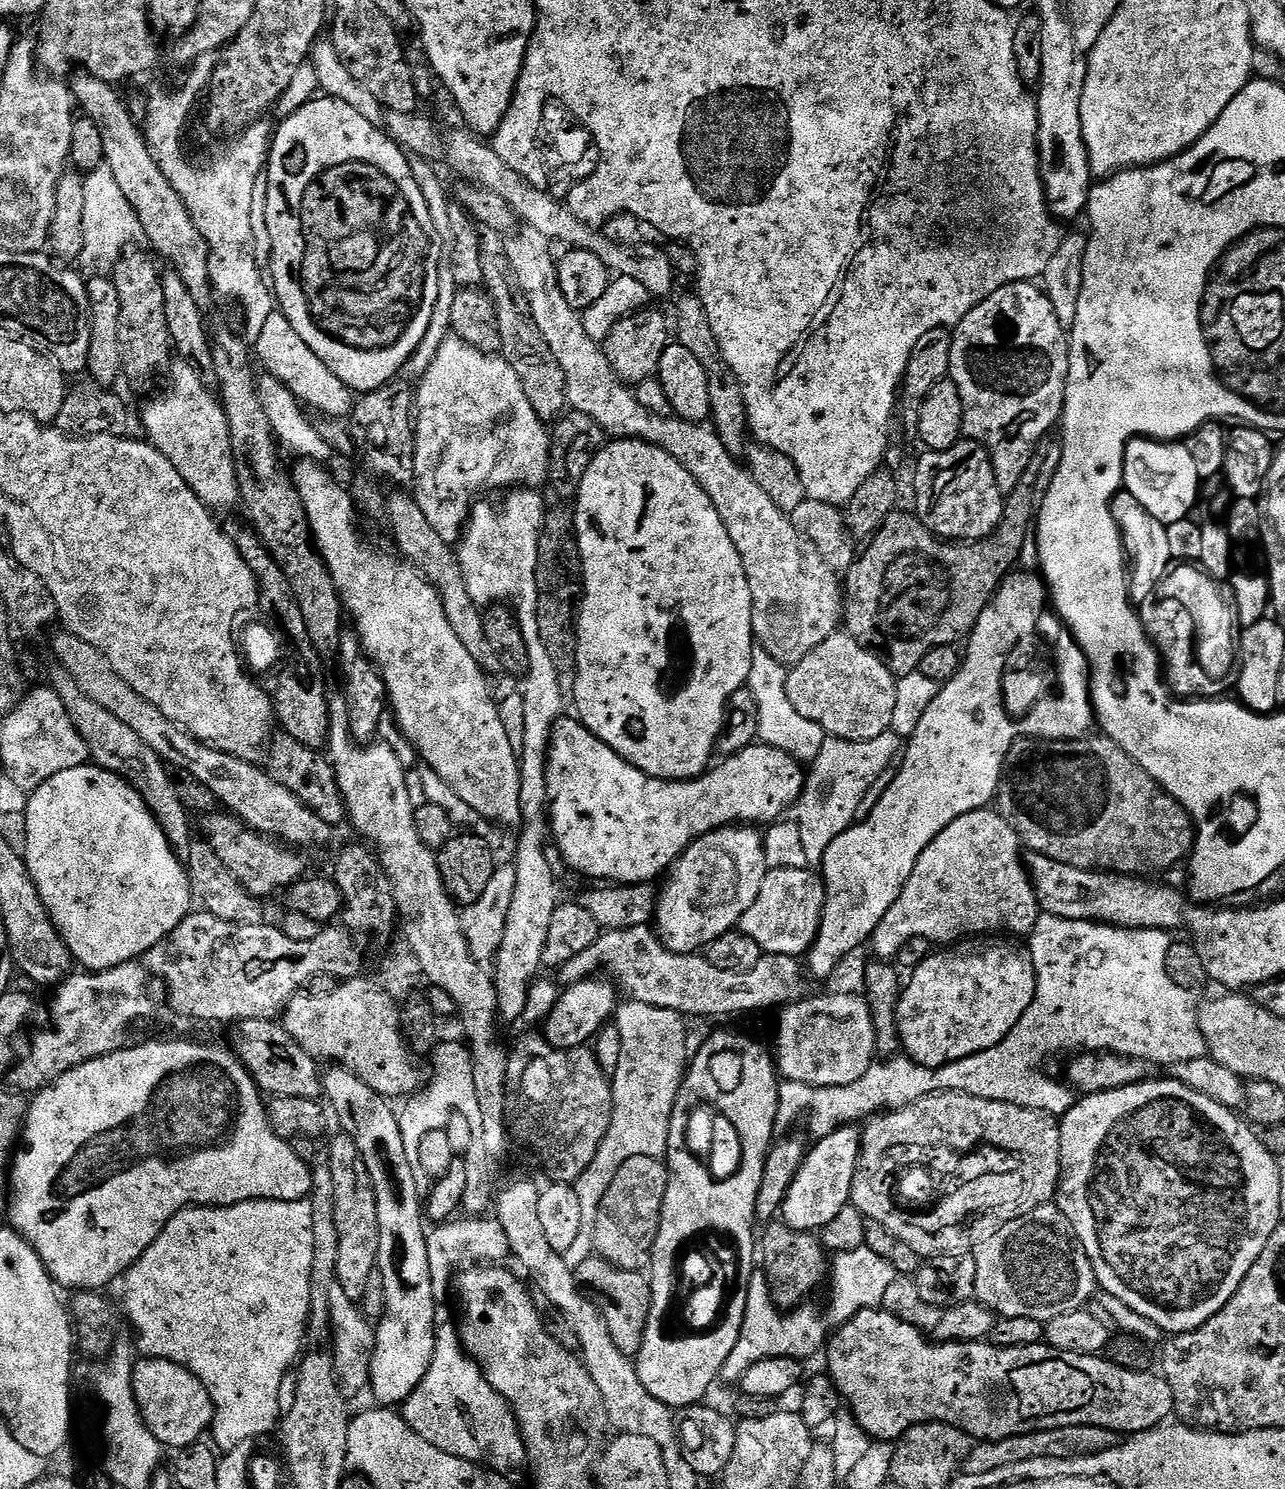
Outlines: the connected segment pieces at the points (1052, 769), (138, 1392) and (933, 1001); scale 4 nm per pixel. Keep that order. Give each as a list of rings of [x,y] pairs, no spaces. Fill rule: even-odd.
[[[1020,738],[1012,744],[1008,755],[1004,759],[1002,769],[1002,783],[994,801],[1000,818],[1005,821],[1019,836],[1021,845],[1029,853],[1045,856],[1054,862],[1072,866],[1087,872],[1110,872],[1121,876],[1134,876],[1137,878],[1156,878],[1159,872],[1168,872],[1180,859],[1183,861],[1189,855],[1194,843],[1194,825],[1192,817],[1172,796],[1168,795],[1155,781],[1151,779],[1138,765],[1128,757],[1122,749],[1110,739],[1099,738],[1090,740],[1081,738],[1077,740],[1041,740]]]
[[[144,1358],[135,1365],[132,1378],[133,1397],[139,1419],[148,1428],[153,1440],[165,1449],[183,1450],[195,1445],[203,1432],[209,1431],[214,1409],[209,1394],[192,1372],[169,1360]]]
[[[968,938],[947,950],[936,950],[933,956],[928,956],[912,972],[912,977],[903,985],[896,1003],[896,1029],[899,1032],[899,1043],[909,1060],[915,1064],[921,1064],[923,1068],[941,1068],[950,1062],[958,1062],[962,1058],[970,1058],[974,1054],[993,1048],[995,1044],[1001,1044],[1011,1034],[1012,1028],[1021,1018],[1024,1012],[1032,1005],[1032,997],[1036,994],[1036,978],[1030,967],[1029,961],[1024,960],[1008,944],[999,944],[996,938]]]

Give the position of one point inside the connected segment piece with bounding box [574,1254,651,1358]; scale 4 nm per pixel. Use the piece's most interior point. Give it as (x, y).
(622, 1296)

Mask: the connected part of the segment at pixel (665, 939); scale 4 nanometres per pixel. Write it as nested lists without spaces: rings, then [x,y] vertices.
[[[729,826],[716,828],[699,836],[667,873],[668,881],[659,889],[654,915],[654,932],[661,944],[669,952],[696,954],[707,949],[723,935],[731,933],[740,923],[746,907],[744,895],[748,892],[748,883],[752,880],[752,859],[758,856],[762,848],[762,836],[752,826]]]

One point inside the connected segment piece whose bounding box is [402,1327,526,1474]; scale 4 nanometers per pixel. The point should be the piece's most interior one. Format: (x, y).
(456, 1410)

